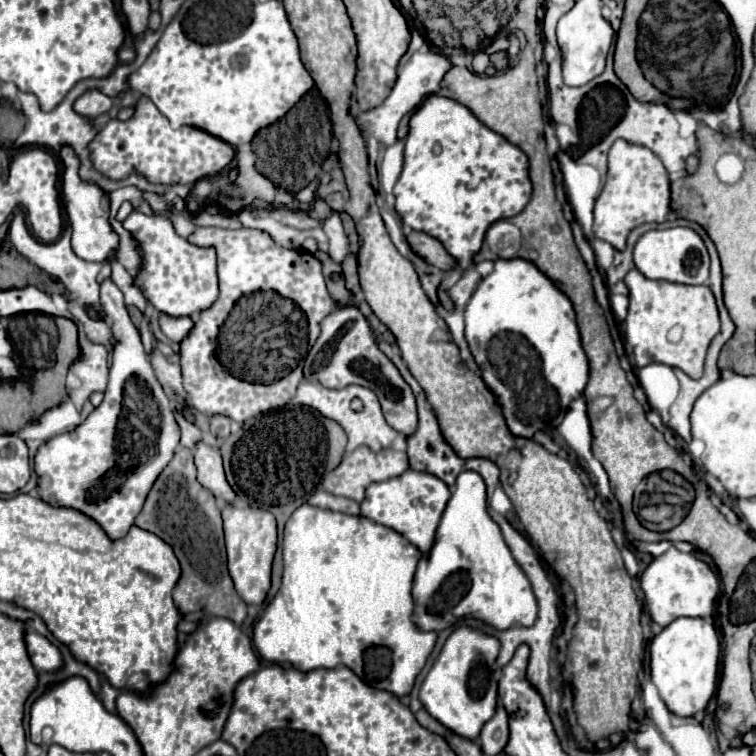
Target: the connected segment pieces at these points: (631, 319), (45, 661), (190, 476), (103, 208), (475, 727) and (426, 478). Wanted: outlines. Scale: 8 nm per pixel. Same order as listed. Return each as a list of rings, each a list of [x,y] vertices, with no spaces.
[[[635,268],[625,276],[625,284],[629,289],[629,307],[622,332],[627,352],[635,356],[635,366],[661,362],[681,368],[689,378],[701,378],[707,348],[719,332],[719,312],[711,290],[707,286],[649,280]]]
[[[27,630],[25,644],[27,644],[27,652],[29,652],[29,658],[35,666],[35,670],[51,672],[51,670],[61,668],[61,652],[45,636]]]
[[[177,448],[173,460],[155,480],[143,510],[135,518],[135,524],[147,532],[157,534],[161,540],[173,546],[175,556],[179,558],[183,568],[181,580],[173,590],[173,600],[183,614],[205,610],[209,616],[229,618],[237,626],[245,620],[247,604],[235,592],[233,580],[227,572],[221,514],[215,496],[195,478],[195,464],[189,448]]]
[[[61,146],[59,158],[63,162],[63,200],[69,224],[75,232],[75,240],[71,238],[71,246],[75,254],[83,260],[103,262],[117,248],[117,234],[109,226],[109,194],[103,192],[97,184],[89,184],[79,176],[79,160],[73,148]]]
[[[459,626],[447,638],[439,658],[429,670],[427,678],[421,684],[419,700],[423,708],[445,728],[475,740],[483,724],[495,714],[497,706],[497,652],[501,644],[495,636],[489,636],[477,628]]]
[[[407,470],[397,478],[375,482],[367,488],[367,496],[361,502],[361,514],[377,524],[389,526],[403,534],[411,544],[415,544],[423,554],[429,552],[435,530],[439,526],[441,514],[445,510],[445,504],[449,500],[451,492],[443,480],[437,480],[437,476],[417,470]]]

